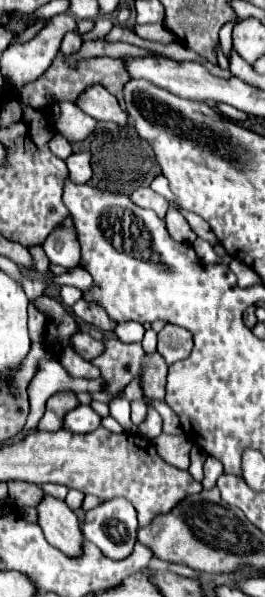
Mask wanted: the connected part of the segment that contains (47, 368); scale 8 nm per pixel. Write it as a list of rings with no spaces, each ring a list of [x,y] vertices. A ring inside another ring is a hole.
[[[40,360],[34,378],[28,384],[28,402],[30,402],[30,412],[26,426],[22,434],[28,434],[34,430],[44,414],[44,404],[46,400],[56,392],[56,390],[74,390],[74,392],[102,392],[106,388],[106,380],[100,378],[68,378],[66,370],[60,366],[56,360]]]

